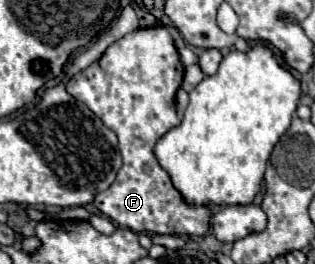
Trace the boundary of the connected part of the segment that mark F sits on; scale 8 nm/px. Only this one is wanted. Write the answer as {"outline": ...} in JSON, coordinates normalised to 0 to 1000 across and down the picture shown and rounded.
{"outline":[[[489,98],[463,114],[432,114],[381,144],[375,159],[349,167],[337,197],[292,235],[273,265],[248,273],[222,295],[210,318],[210,341],[241,379],[267,386],[349,492],[375,515],[375,553],[387,583],[387,636],[356,689],[356,705],[298,750],[298,780],[343,826],[356,826],[368,848],[413,864],[425,879],[470,879],[470,886],[552,886],[552,894],[648,894],[667,871],[667,803],[660,780],[622,780],[597,773],[584,742],[552,712],[533,652],[502,621],[489,591],[489,553],[521,500],[540,500],[571,470],[571,447],[559,432],[559,348],[584,295],[584,250],[571,235],[565,189],[546,159],[546,136],[533,129],[527,98]]]}

